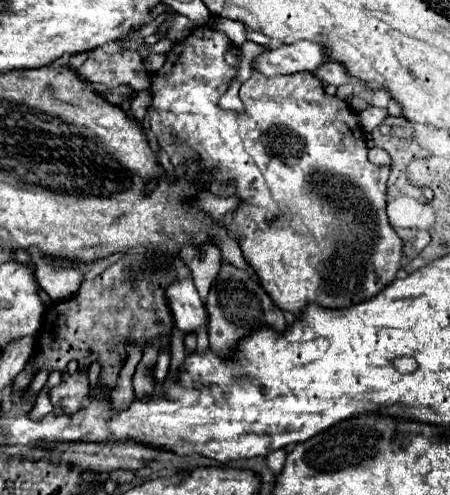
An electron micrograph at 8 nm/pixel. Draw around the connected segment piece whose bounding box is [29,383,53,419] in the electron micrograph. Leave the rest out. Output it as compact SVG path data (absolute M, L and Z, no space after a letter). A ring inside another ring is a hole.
M47 383L38 394L37 402L30 411L29 416L37 416L37 419L41 419L53 410L53 406L48 396L48 384L50 383Z

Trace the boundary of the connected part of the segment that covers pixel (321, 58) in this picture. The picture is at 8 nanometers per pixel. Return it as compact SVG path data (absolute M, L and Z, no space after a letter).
M298 41L262 53L260 57L256 57L256 67L270 77L280 73L290 75L298 71L316 71L326 61L330 61L330 57L324 45L312 41Z

